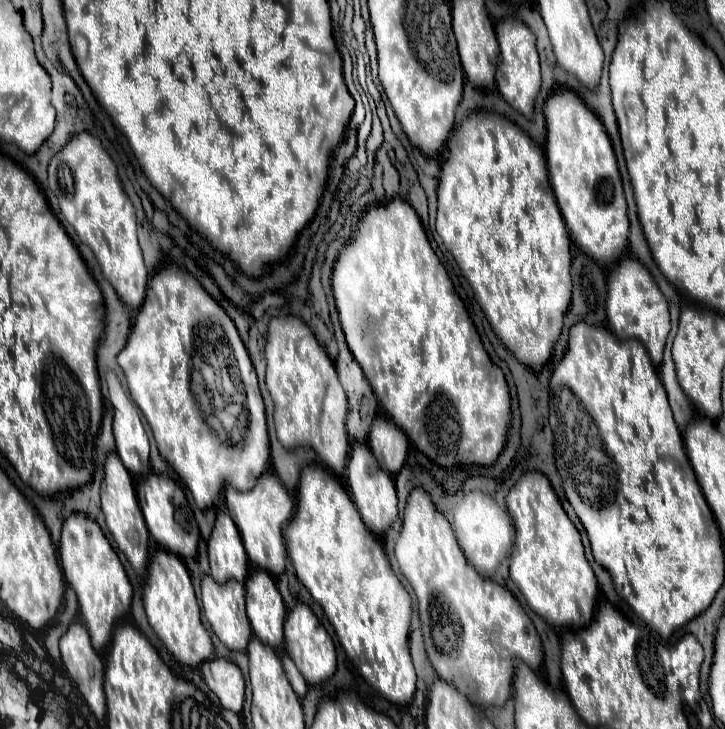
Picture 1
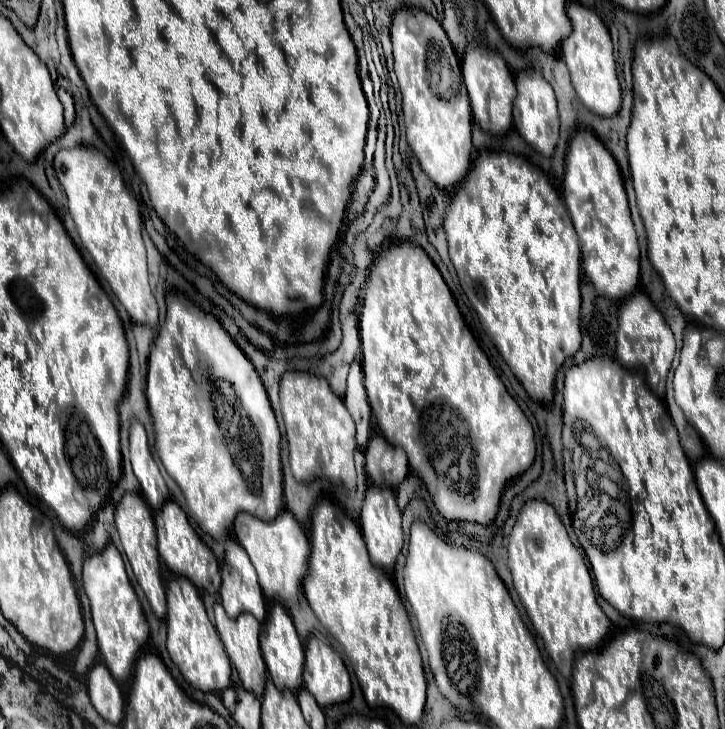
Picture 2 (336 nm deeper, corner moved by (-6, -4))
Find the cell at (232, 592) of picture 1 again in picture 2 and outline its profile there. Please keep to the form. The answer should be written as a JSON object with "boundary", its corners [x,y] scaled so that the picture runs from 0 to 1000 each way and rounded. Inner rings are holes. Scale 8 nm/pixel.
{"boundary":[[[295,829],[295,850],[298,864],[306,875],[306,883],[312,889],[312,897],[323,916],[328,919],[331,936],[342,949],[350,949],[353,955],[361,955],[364,938],[367,938],[367,911],[361,905],[359,894],[359,853],[356,861],[350,861],[348,853],[337,850],[337,872],[328,867],[328,850],[320,850],[312,845],[306,829]]]}

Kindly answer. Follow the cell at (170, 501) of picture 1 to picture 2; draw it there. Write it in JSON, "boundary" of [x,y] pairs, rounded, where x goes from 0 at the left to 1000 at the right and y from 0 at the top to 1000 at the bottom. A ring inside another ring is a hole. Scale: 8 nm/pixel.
{"boundary":[[[232,686],[218,702],[215,702],[215,727],[218,727],[218,757],[221,765],[229,771],[229,776],[248,787],[257,790],[270,807],[284,809],[284,812],[301,812],[303,809],[303,776],[292,754],[273,738],[273,733],[265,727],[257,705],[248,700],[248,694],[237,686]]]}

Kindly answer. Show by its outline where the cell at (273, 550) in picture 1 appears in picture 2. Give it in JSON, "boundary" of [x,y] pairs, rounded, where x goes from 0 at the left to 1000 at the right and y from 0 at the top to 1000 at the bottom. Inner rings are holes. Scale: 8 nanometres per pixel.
{"boundary":[[[342,702],[326,708],[323,733],[328,743],[342,757],[359,796],[359,807],[370,823],[381,823],[392,831],[408,829],[411,815],[417,809],[417,796],[425,785],[425,765],[428,765],[428,743],[400,702],[386,702],[381,713],[361,716]]]}

